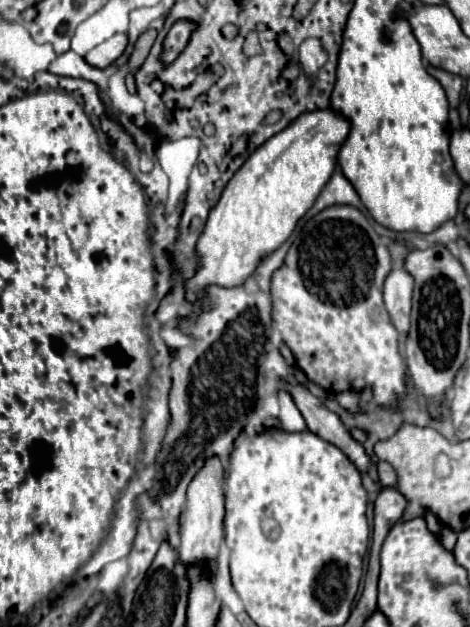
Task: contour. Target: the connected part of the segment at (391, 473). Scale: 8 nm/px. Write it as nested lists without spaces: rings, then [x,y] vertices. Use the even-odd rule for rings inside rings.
[[[381,461],[377,465],[377,469],[379,469],[379,483],[383,487],[397,487],[397,473],[395,473],[395,469],[389,463]]]

